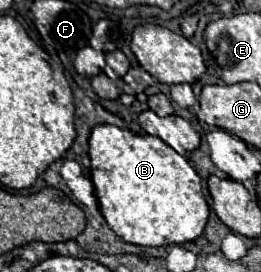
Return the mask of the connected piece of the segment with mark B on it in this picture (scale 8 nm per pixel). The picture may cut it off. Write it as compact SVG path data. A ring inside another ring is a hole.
M97 125L89 137L89 159L91 159L91 179L95 185L95 195L99 209L107 225L127 243L141 247L157 245L183 245L195 241L203 235L209 217L209 205L201 191L201 179L189 161L153 135L137 135L129 129L115 125Z

